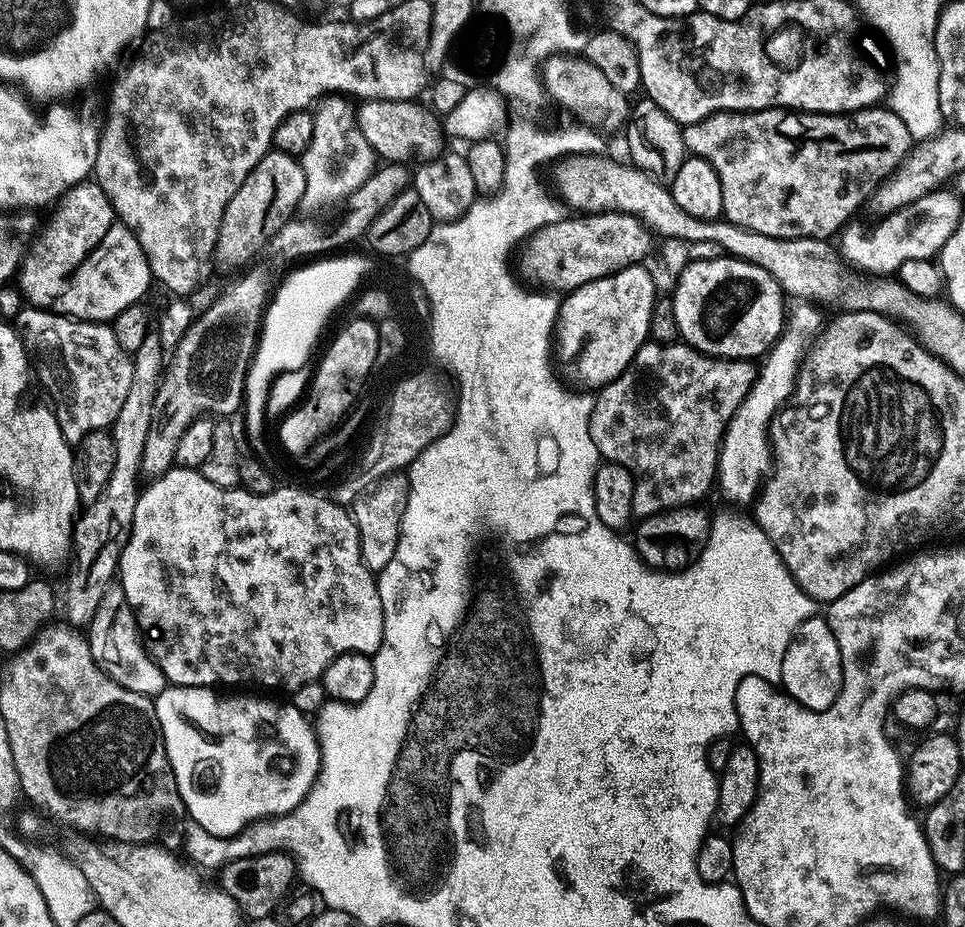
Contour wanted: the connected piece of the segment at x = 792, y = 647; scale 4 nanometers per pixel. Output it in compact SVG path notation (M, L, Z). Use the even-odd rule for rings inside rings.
M817 614L809 620L801 620L791 642L786 646L786 658L782 658L782 674L779 683L802 706L815 712L826 710L836 701L842 686L842 658L836 636L830 630L827 619Z

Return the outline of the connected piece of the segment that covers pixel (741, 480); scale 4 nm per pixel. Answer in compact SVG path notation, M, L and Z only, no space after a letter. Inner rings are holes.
M815 307L805 308L808 309L798 313L793 324L791 321L790 328L796 332L791 332L791 330L781 332L775 344L768 349L762 360L764 365L762 363L759 365L758 375L756 381L752 383L752 389L748 391L746 398L730 418L728 429L724 431L724 438L720 442L718 488L721 488L736 503L733 505L751 505L762 479L769 473L770 463L773 461L770 449L771 419L778 407L791 396L792 389L795 387L796 374L806 351L804 336L811 337L822 324L822 319L820 320L819 314L815 312L817 311Z

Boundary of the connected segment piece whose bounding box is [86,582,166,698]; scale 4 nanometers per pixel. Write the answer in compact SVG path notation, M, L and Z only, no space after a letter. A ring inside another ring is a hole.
M118 582L109 585L102 594L102 602L98 602L98 610L91 624L87 625L86 635L94 658L105 669L115 670L116 680L120 683L135 692L141 692L143 696L153 698L166 686L162 670L156 665L152 653L148 651L142 639L140 625L136 623L136 613L132 611L126 594Z

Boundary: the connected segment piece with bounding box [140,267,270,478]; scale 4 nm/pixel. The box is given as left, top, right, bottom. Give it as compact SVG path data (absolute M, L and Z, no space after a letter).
M249 267L248 273L245 276L240 276L204 313L197 315L192 321L190 330L186 330L186 334L182 338L182 342L178 342L178 346L170 354L170 359L167 361L164 369L164 375L160 377L160 388L156 392L154 398L154 410L150 418L150 434L146 434L146 446L142 450L142 460L140 462L140 471L145 477L155 478L166 474L175 465L174 450L178 450L178 438L182 438L182 434L186 434L186 426L193 424L195 420L201 419L205 414L212 414L208 412L236 412L239 413L242 408L242 401L244 398L244 382L248 378L248 367L252 365L252 355L256 353L256 346L260 338L260 329L266 311L266 305L270 300L270 288L268 292L268 276L260 268Z

